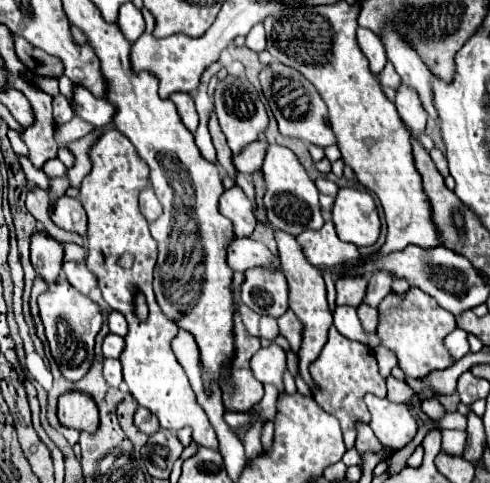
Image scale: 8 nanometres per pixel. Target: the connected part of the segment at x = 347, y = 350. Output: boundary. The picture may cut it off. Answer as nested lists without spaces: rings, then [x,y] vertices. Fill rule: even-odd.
[[[331,327],[327,343],[325,343],[321,355],[311,363],[309,371],[311,371],[313,381],[317,381],[317,385],[321,387],[319,393],[315,393],[315,401],[323,409],[327,409],[329,415],[339,419],[345,445],[347,445],[347,449],[351,449],[355,443],[355,435],[357,435],[353,429],[355,421],[359,421],[359,419],[369,421],[369,413],[363,403],[363,395],[375,393],[377,397],[385,397],[385,379],[377,371],[377,361],[375,361],[373,351],[365,343],[347,339],[335,327]]]

